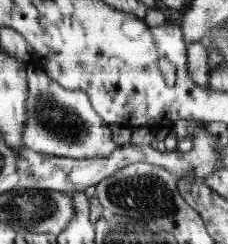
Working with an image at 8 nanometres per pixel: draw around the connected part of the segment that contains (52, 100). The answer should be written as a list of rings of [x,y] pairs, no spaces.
[[[27,62],[27,76],[28,81],[32,81],[28,89],[27,125],[23,132],[23,145],[27,149],[73,159],[109,157],[119,149],[108,123],[96,113],[88,94],[65,89],[58,81],[52,81],[36,63]]]

